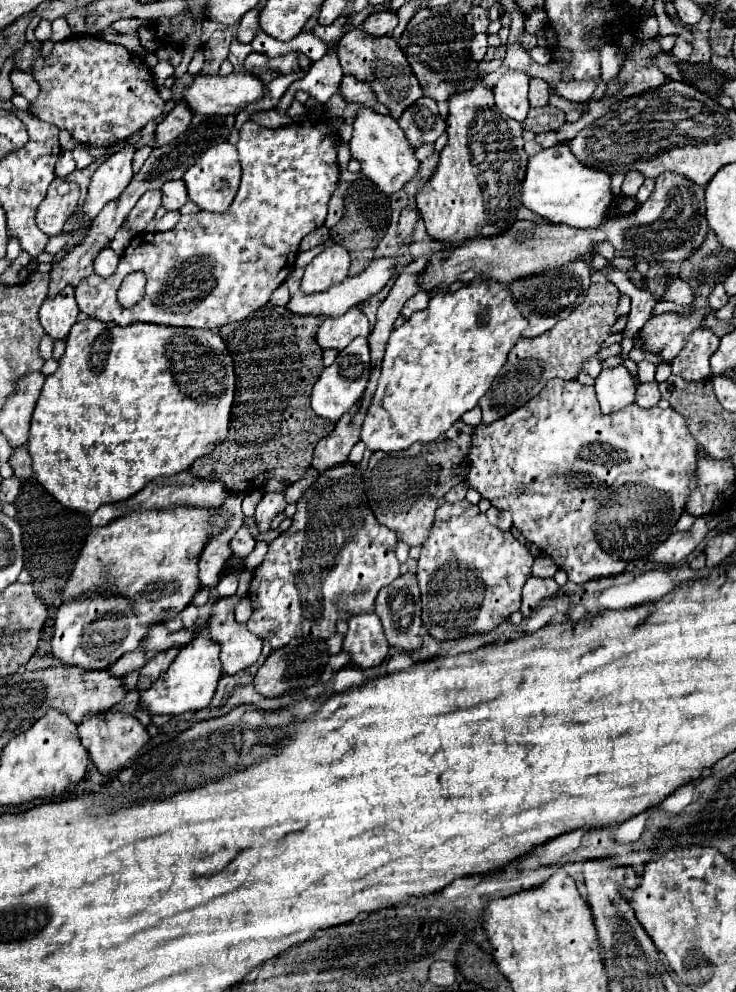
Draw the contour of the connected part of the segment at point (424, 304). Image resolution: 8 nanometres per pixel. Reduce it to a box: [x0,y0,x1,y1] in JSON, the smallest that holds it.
[402,290,430,320]

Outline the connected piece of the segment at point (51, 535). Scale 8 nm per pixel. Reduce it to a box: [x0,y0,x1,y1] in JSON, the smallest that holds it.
[14,478,90,608]

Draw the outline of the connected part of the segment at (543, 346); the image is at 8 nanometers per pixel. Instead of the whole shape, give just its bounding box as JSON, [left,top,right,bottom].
[478,272,620,424]

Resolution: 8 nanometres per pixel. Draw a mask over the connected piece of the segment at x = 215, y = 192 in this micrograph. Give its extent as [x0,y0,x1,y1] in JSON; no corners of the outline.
[184,142,240,212]

